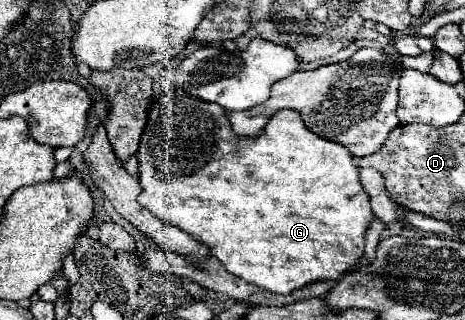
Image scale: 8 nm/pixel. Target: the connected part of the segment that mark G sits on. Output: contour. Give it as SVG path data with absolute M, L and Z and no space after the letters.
M181 93L175 97L165 97L165 95L155 97L153 95L151 107L147 111L147 125L145 125L145 131L141 133L139 151L135 157L139 161L139 175L141 175L139 183L143 187L143 193L139 195L139 203L143 203L143 207L151 209L151 213L155 217L163 217L163 221L169 221L171 225L179 227L181 231L189 233L191 237L195 237L197 241L207 245L211 255L215 255L225 265L225 269L229 269L237 277L243 277L245 281L249 281L257 287L263 287L271 293L285 295L293 289L299 289L299 287L309 285L319 279L337 279L341 273L353 269L359 263L359 257L363 257L363 237L365 237L365 229L369 227L369 223L373 219L373 211L369 205L369 195L363 191L363 185L359 181L359 167L353 165L353 157L347 149L343 149L341 145L331 143L327 139L321 139L319 135L309 131L303 125L301 113L297 113L293 109L277 111L271 117L271 121L265 125L261 135L237 137L229 123L227 111L223 111L223 107L219 107L215 103L199 101L197 97L191 97L187 93Z

